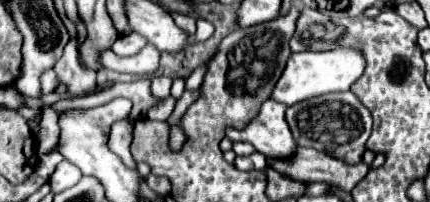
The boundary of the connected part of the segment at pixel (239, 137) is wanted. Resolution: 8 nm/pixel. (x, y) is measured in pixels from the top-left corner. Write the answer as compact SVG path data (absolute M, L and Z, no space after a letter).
M267 100L261 106L261 116L243 130L229 128L227 138L231 142L249 142L265 158L289 160L297 152L297 144L285 124L287 106L275 100Z

